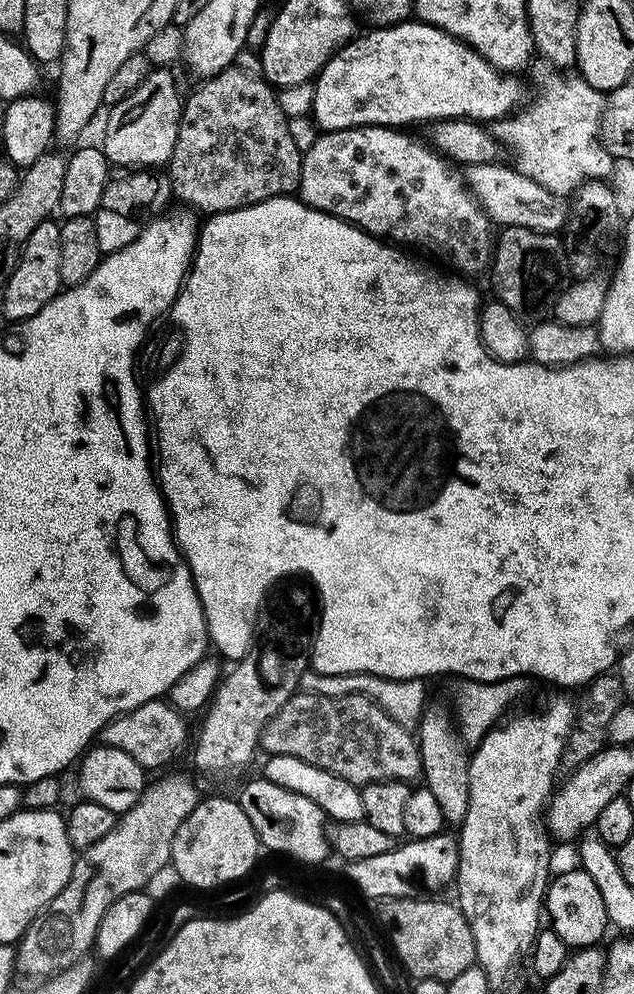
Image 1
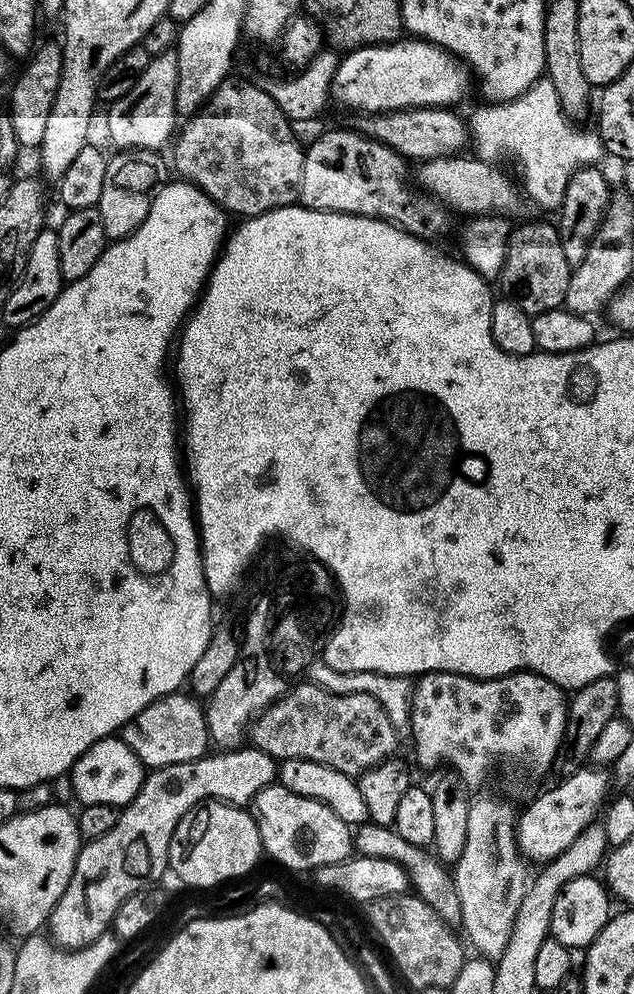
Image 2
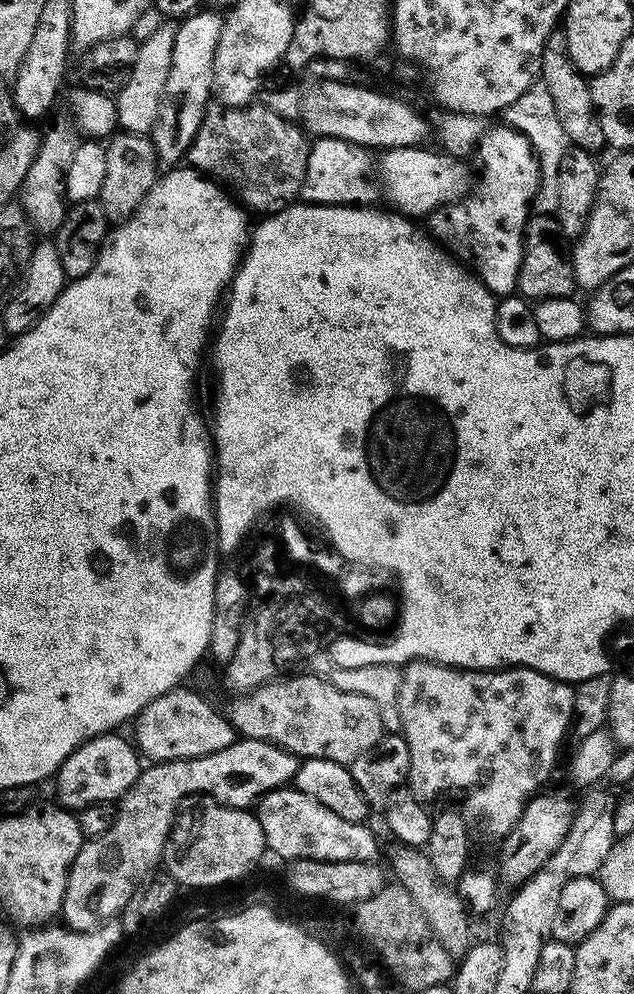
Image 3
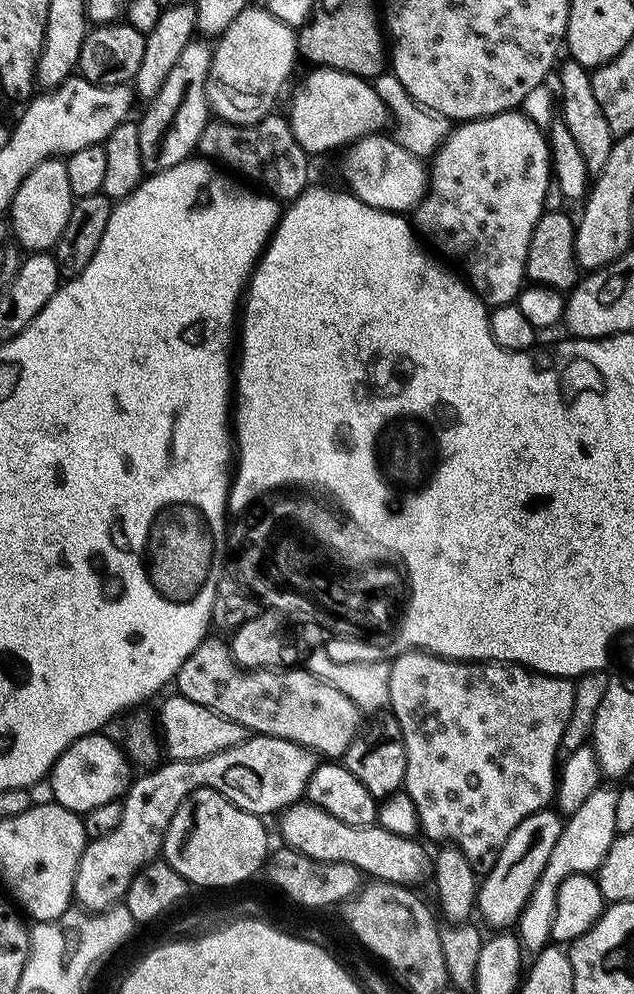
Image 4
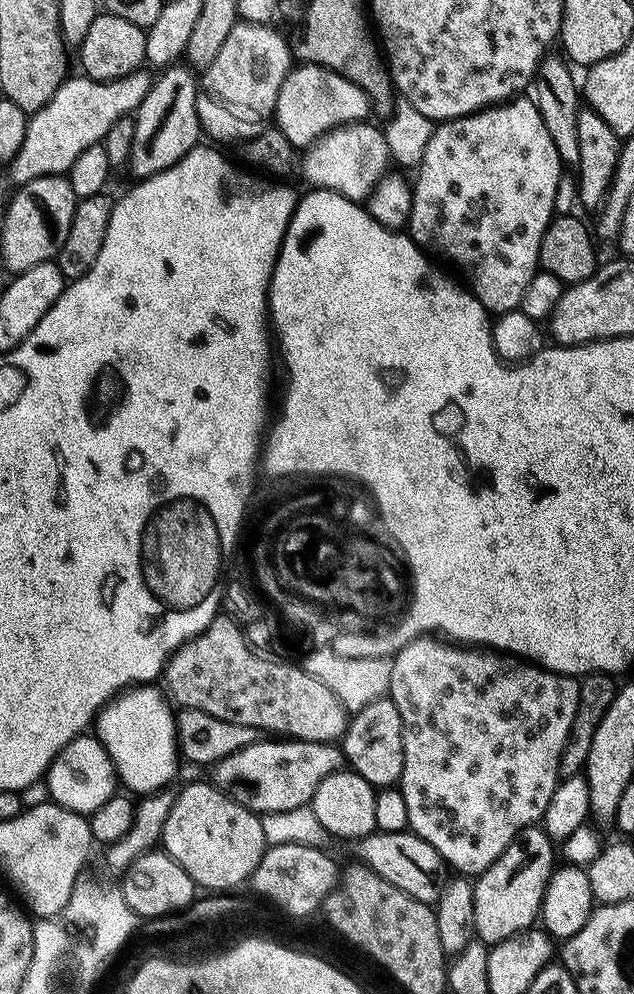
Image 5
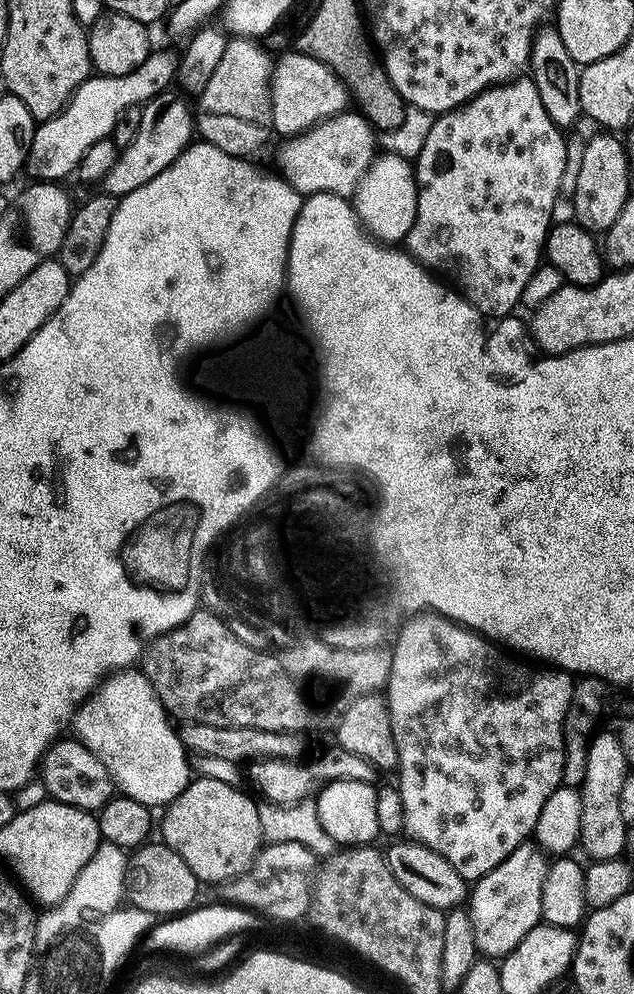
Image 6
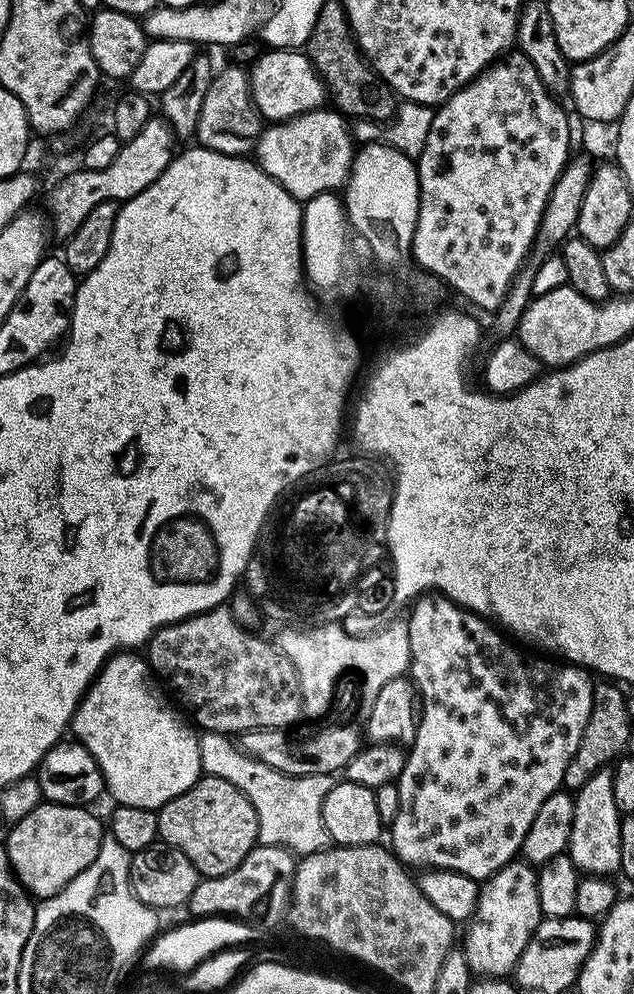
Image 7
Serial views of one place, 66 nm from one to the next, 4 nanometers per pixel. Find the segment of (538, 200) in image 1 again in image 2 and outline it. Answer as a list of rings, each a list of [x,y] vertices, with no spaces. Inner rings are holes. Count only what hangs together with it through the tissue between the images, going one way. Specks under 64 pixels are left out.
[[[457,154],[425,161],[419,165],[417,183],[421,189],[435,196],[441,203],[464,212],[463,215],[508,214],[518,204],[518,194],[513,190],[509,178],[491,162],[481,161],[473,156]]]

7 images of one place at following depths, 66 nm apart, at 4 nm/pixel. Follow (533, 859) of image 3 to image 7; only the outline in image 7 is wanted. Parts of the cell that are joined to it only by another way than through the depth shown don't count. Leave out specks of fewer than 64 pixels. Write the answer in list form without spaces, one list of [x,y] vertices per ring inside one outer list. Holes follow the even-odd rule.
[[[513,862],[483,881],[476,910],[471,920],[467,921],[468,933],[465,934],[464,944],[462,944],[462,951],[472,974],[480,978],[504,978],[515,969],[518,958],[522,958],[522,950],[526,950],[534,930],[542,919],[536,873],[537,869],[530,863]]]

